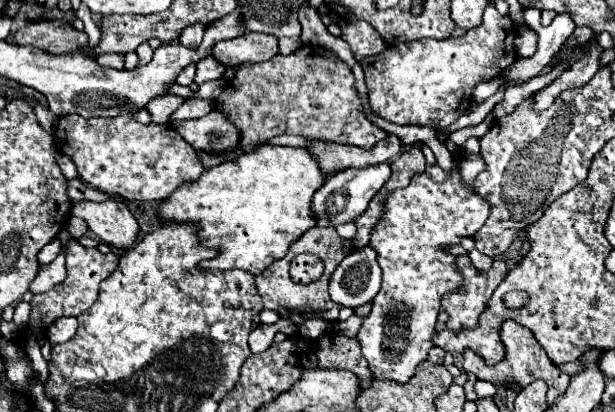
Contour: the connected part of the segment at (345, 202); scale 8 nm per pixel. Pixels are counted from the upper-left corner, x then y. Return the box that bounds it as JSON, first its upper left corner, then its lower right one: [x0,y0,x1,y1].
[312,164,390,228]

